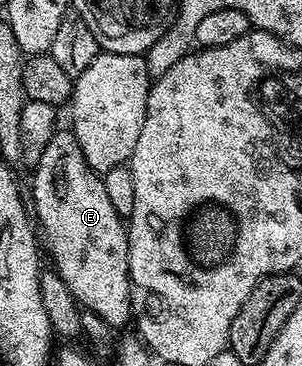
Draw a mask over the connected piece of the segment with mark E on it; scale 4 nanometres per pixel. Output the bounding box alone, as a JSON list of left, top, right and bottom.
[31,128,135,328]

